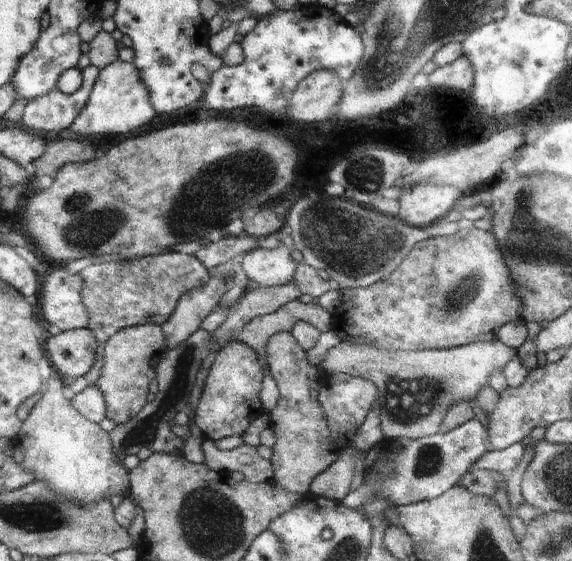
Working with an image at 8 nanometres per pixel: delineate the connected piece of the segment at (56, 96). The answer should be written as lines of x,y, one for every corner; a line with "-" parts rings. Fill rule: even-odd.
91,64
82,70
83,84
75,93
62,92
58,86
39,99
29,101
24,112
23,124
37,134
52,132
72,132
72,124
79,119
84,108
88,107
101,68

